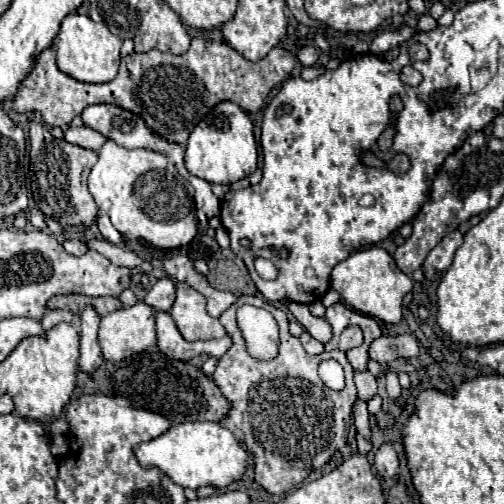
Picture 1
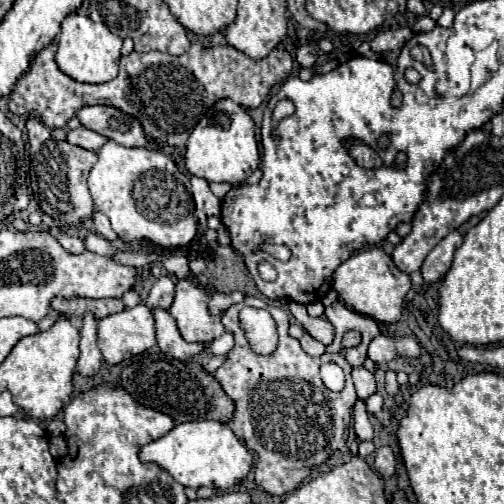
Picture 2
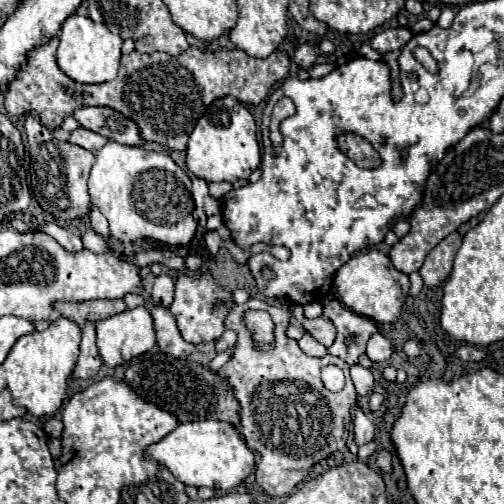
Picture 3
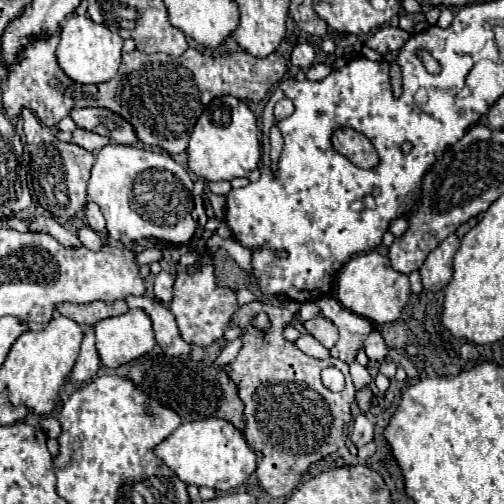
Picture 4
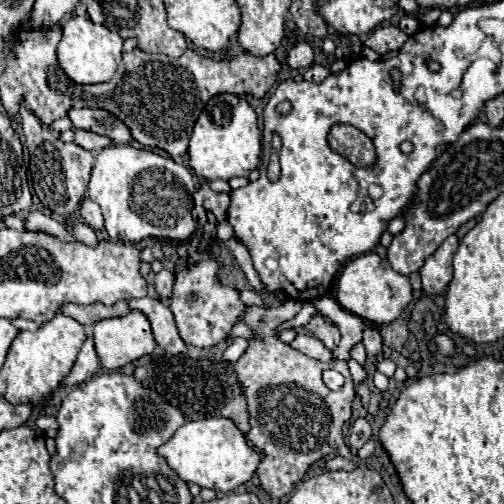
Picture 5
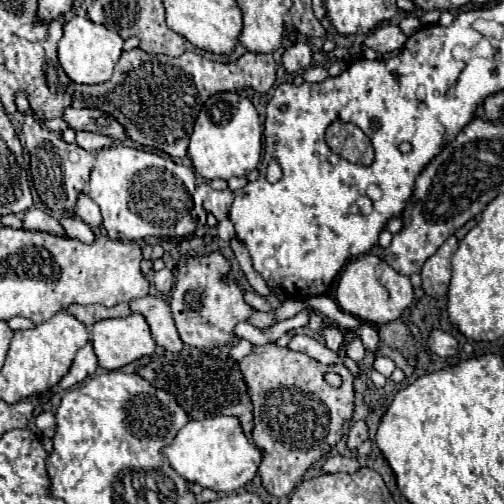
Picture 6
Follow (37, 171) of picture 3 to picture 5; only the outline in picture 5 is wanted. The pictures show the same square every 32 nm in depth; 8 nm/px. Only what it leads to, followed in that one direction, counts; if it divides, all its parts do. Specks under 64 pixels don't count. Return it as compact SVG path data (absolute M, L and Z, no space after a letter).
M20 108L22 124L24 124L24 136L26 146L30 150L30 172L32 172L32 186L44 208L48 208L54 216L68 218L80 208L80 202L84 200L86 186L90 180L90 170L94 166L92 152L80 148L78 144L66 144L62 142L52 128L46 124L40 124L36 114L32 114L28 108Z

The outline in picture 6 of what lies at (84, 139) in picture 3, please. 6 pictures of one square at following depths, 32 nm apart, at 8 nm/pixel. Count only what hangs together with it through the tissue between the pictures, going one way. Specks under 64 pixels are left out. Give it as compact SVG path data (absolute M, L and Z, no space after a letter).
M76 132L76 144L82 146L88 152L98 152L106 146L112 146L112 138L102 136L102 134L94 134L94 132Z

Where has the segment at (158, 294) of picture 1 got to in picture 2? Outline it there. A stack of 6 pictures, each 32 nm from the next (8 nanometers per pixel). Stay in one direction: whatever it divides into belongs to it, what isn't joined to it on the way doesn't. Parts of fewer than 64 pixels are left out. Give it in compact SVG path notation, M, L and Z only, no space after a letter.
M162 276L154 282L148 298L144 300L146 306L150 308L164 308L168 310L174 302L174 280L170 276Z

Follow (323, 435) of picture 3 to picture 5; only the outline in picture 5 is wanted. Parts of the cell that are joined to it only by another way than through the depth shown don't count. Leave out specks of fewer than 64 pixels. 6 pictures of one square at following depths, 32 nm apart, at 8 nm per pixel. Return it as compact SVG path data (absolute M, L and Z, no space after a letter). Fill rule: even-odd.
M288 299L278 307L248 306L238 318L256 334L256 338L248 338L246 352L234 362L236 380L242 386L250 414L250 430L246 438L260 452L260 464L256 470L260 486L274 498L290 494L310 464L338 448L342 428L350 422L352 400L356 396L354 382L344 360L332 358L330 362L320 362L280 340L275 329L292 319L302 305L299 300ZM326 368L334 368L346 376L342 390L332 392L326 388L322 382L322 370ZM300 388L312 394L300 394Z

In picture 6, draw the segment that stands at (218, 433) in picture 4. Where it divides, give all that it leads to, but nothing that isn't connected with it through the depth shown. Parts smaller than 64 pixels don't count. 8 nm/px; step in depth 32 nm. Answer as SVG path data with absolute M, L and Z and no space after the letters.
M212 416L204 420L190 420L174 440L162 448L170 466L188 482L196 482L202 488L216 492L234 492L248 484L262 462L262 452L246 438L238 420L232 416Z

